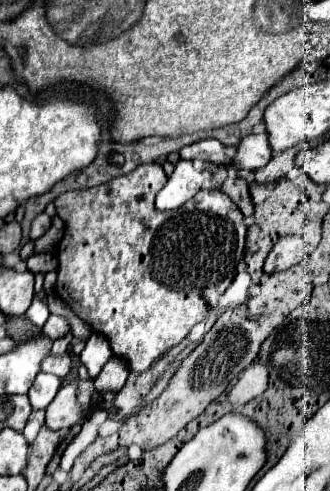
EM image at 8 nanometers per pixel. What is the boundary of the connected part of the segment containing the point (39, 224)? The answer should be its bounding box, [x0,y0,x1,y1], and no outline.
[31,213,51,239]

